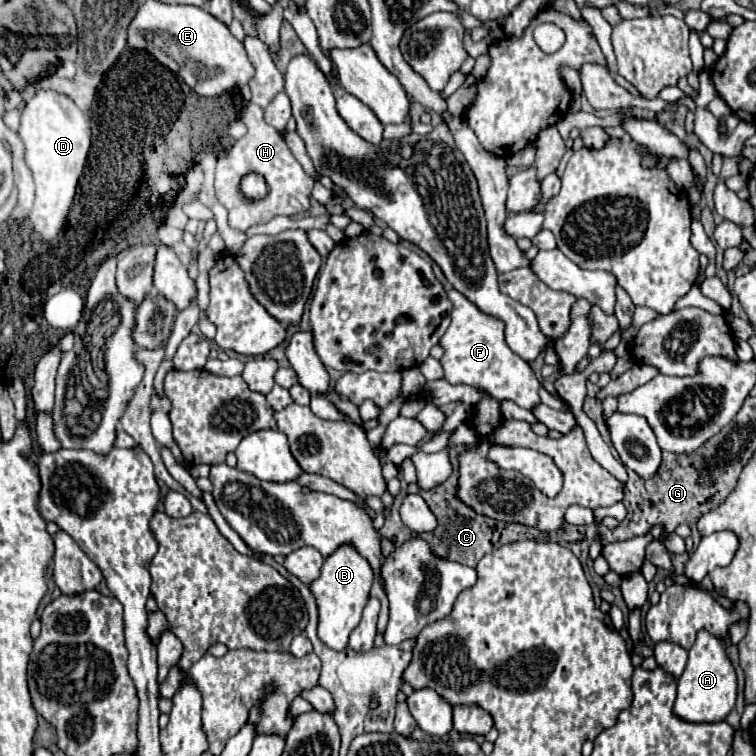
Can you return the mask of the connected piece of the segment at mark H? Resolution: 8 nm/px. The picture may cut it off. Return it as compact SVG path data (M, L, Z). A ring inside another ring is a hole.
M246 103L242 113L246 113L248 133L242 139L238 139L234 143L234 147L226 155L222 155L222 159L218 159L214 187L216 187L218 201L230 213L228 225L232 229L246 231L252 225L268 223L276 215L288 215L290 217L290 215L296 215L296 213L304 213L310 207L310 191L314 187L314 181L304 173L302 165L290 153L282 135L262 119L262 109L260 107L256 107L252 103ZM246 173L258 173L266 179L270 191L264 199L252 201L252 199L246 199L240 193L240 179Z

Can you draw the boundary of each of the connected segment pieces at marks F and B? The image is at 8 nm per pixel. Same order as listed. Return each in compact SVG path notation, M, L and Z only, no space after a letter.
M456 289L448 291L448 299L452 301L454 311L452 311L452 323L440 339L440 347L444 349L444 355L440 359L444 367L444 379L454 385L466 383L474 389L488 393L484 401L472 405L472 413L466 419L466 425L474 429L480 439L486 439L488 435L494 433L498 425L502 425L500 401L518 403L518 407L522 409L534 409L534 405L540 405L538 397L540 383L530 365L518 355L514 355L506 345L504 321L482 313L472 301L468 301Z
M350 545L338 547L324 561L322 575L314 583L310 583L310 591L318 605L318 637L326 647L342 651L348 645L350 631L360 623L362 609L370 595L372 579L374 575L368 561Z

